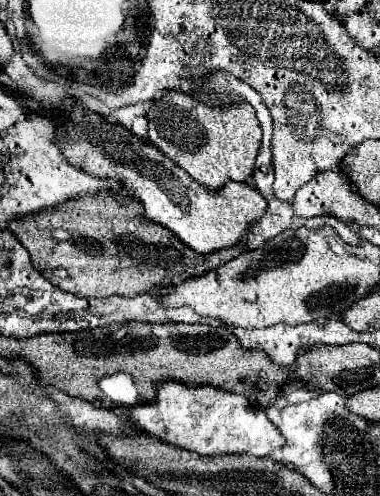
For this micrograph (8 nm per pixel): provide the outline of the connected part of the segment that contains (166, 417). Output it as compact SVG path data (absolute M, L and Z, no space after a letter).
M163 382L157 386L155 404L139 404L129 408L127 416L147 434L201 456L269 456L275 448L285 444L283 434L273 426L265 410L255 410L245 396L229 394L211 386L189 388L179 382Z

